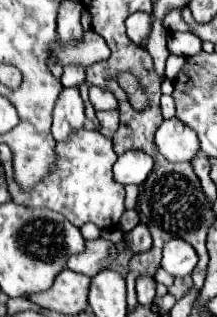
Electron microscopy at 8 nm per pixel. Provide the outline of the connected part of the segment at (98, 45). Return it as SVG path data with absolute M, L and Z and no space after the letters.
M89 30L89 32L85 32L85 40L81 40L81 44L77 44L77 48L65 48L61 42L57 42L53 46L53 54L59 58L59 62L63 66L67 66L67 64L91 66L97 60L109 58L111 50L97 32Z

